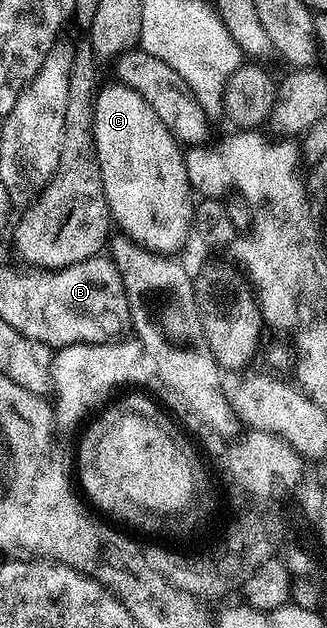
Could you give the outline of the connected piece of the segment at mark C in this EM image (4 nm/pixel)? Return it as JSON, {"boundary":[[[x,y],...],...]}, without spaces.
{"boundary":[[[111,85],[97,93],[92,129],[111,221],[120,225],[119,233],[147,250],[175,255],[194,230],[194,194],[186,176],[184,150],[134,88]]]}

